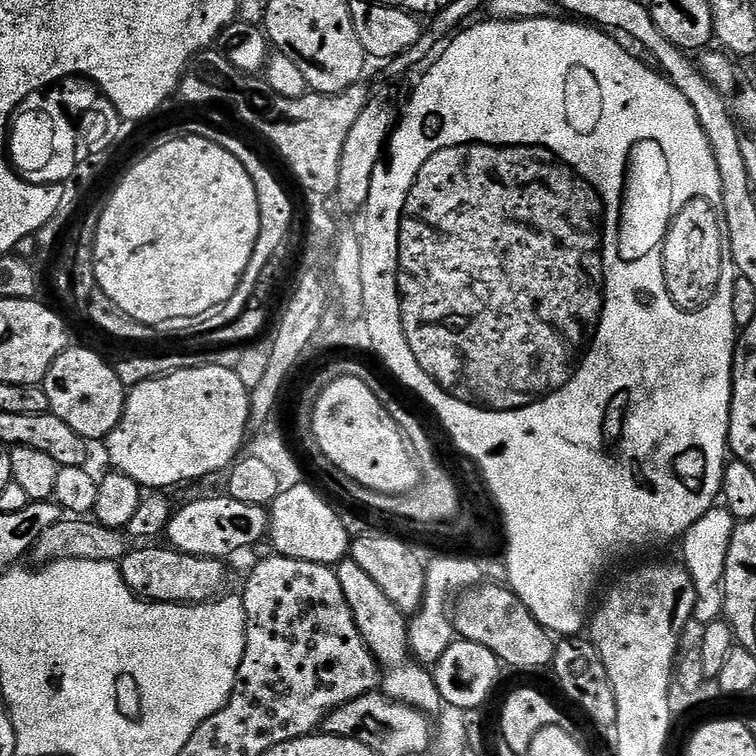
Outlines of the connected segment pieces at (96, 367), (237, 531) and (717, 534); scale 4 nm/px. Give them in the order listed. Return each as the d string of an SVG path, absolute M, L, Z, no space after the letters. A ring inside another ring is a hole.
M65 348L44 376L42 387L48 399L48 411L62 418L62 422L85 442L103 441L114 426L118 426L124 413L124 383L118 378L115 367L107 364L92 348Z
M221 494L205 500L192 500L178 507L168 520L167 543L182 554L224 560L243 548L252 548L268 534L268 508L263 504L238 502L238 498Z
M713 506L709 512L702 514L688 533L682 537L684 544L683 567L687 569L693 580L694 591L697 595L695 623L707 626L724 616L724 575L726 574L726 554L730 550L732 535L738 521L728 513L723 506Z

